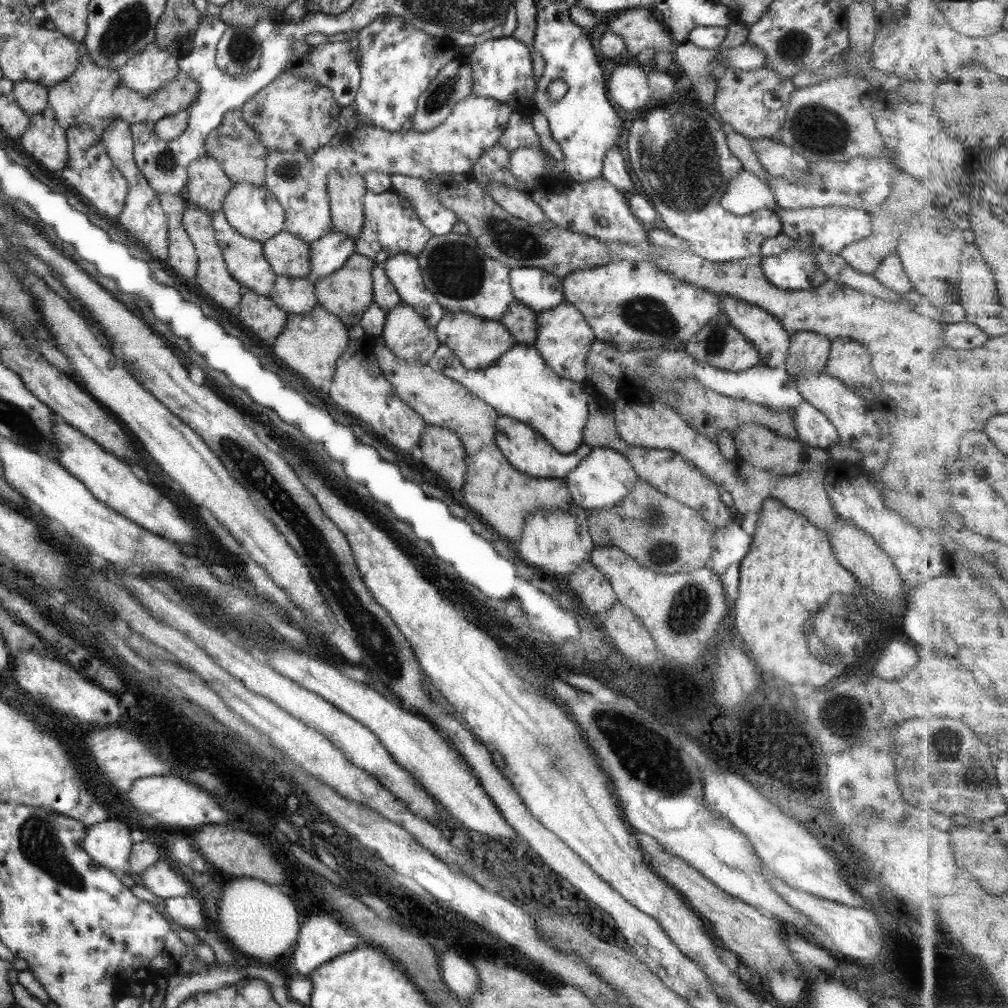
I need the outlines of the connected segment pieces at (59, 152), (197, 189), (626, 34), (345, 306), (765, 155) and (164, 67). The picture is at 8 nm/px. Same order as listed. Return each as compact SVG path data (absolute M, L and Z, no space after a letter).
M52 107L32 116L29 130L21 136L20 146L46 170L58 172L69 159L67 134L60 128Z
M205 154L191 162L187 171L189 179L184 192L187 202L211 216L222 211L224 197L234 185L222 165Z
M643 8L621 11L619 16L610 22L607 30L621 36L625 50L632 54L638 54L641 50L648 50L648 48L672 52L674 37L649 11Z
M352 254L350 259L336 272L312 280L315 287L317 304L329 313L336 315L345 325L358 324L365 310L373 303L373 276L375 263L360 254Z
M775 138L752 139L750 146L768 175L799 181L809 169L809 161Z
M144 48L122 68L118 68L122 82L146 98L153 98L179 74L176 58L170 58L163 49Z

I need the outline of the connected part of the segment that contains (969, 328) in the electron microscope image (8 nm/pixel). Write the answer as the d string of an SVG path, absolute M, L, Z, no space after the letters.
M970 321L945 323L945 341L955 349L975 349L986 346L993 337Z

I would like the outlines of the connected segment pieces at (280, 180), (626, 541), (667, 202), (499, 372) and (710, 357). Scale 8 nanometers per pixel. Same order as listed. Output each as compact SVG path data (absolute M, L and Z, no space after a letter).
M470 94L454 105L444 122L428 132L414 129L403 133L388 132L374 126L358 126L350 132L340 130L330 144L316 152L269 152L264 187L275 194L284 209L284 231L310 244L322 239L331 230L331 206L326 185L326 177L331 171L341 168L363 177L371 170L379 170L387 175L402 174L426 180L446 173L454 176L470 173L482 152L499 142L513 111L509 104L499 100Z
M639 479L630 494L615 507L592 509L587 516L589 533L597 547L618 547L647 569L662 574L686 573L710 565L715 526L706 522L701 513L661 493Z
M683 99L683 102L676 102L676 106L678 107L651 111L644 118L646 128L643 128L642 120L634 122L630 128L626 150L632 152L632 156L636 154L634 158L631 156L633 170L642 181L646 197L660 212L660 218L670 234L684 240L693 254L705 260L728 263L761 254L762 242L766 238L774 238L781 234L782 223L778 215L770 209L762 209L746 216L734 216L722 208L720 197L726 192L730 179L742 170L741 160L732 154L726 140L726 128L718 117L714 117L710 109L696 100L690 104L686 99Z
M515 344L508 352L500 356L494 365L476 370L464 368L453 350L450 350L446 345L440 345L428 365L434 371L463 384L472 394L494 408L499 416L514 418L537 429L545 441L549 442L558 452L568 455L571 452L576 452L576 449L583 443L583 430L589 415L588 405L592 399L588 388L586 388L588 381L577 383L556 374L545 364L542 355L535 346Z
M725 313L711 320L704 328L701 328L686 346L687 354L698 363L709 365L718 370L738 373L758 365L760 354L753 344L742 336L738 329L734 328Z

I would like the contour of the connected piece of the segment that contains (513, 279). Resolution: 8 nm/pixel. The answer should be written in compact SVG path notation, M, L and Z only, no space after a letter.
M513 268L509 277L515 301L536 313L564 302L563 281L541 268Z

